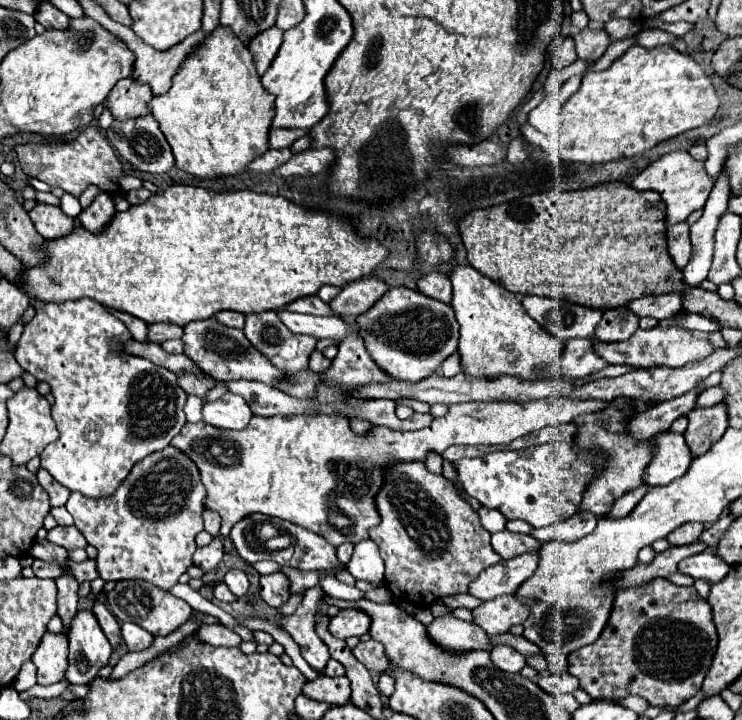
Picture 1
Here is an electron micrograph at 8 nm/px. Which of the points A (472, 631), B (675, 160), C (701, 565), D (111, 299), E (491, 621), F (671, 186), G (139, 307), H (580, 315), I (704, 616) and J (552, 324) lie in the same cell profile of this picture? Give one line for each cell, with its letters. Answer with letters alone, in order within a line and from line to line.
A
B F
C
D G
E
H J
I

